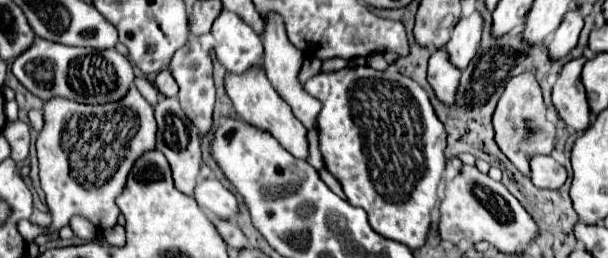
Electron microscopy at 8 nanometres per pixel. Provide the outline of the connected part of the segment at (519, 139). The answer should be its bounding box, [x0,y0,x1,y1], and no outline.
[493,72,555,176]

